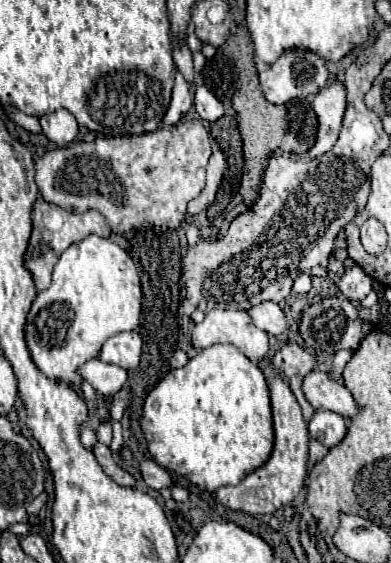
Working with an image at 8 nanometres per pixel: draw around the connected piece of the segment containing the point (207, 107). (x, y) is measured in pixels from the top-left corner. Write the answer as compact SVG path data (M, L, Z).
M205 85L195 91L195 109L205 121L217 121L223 115L223 103Z

